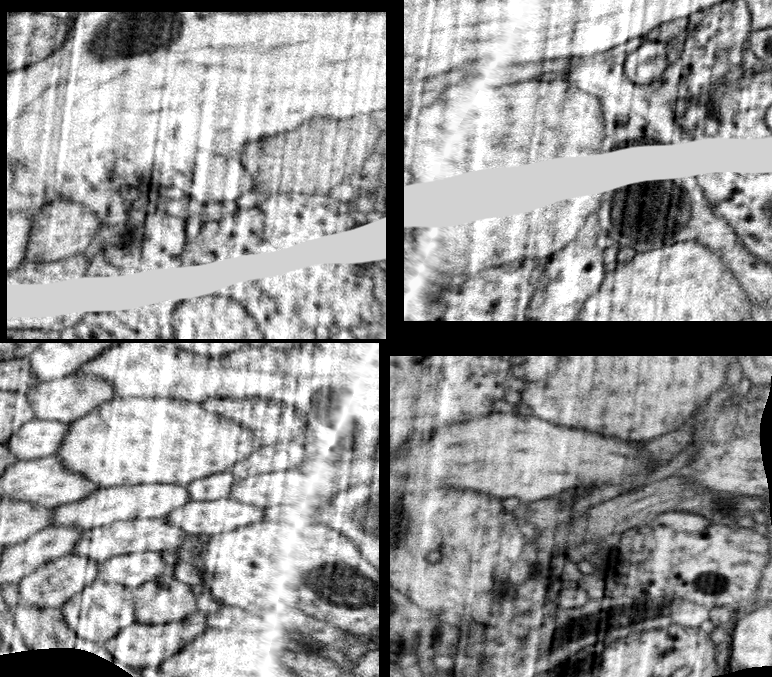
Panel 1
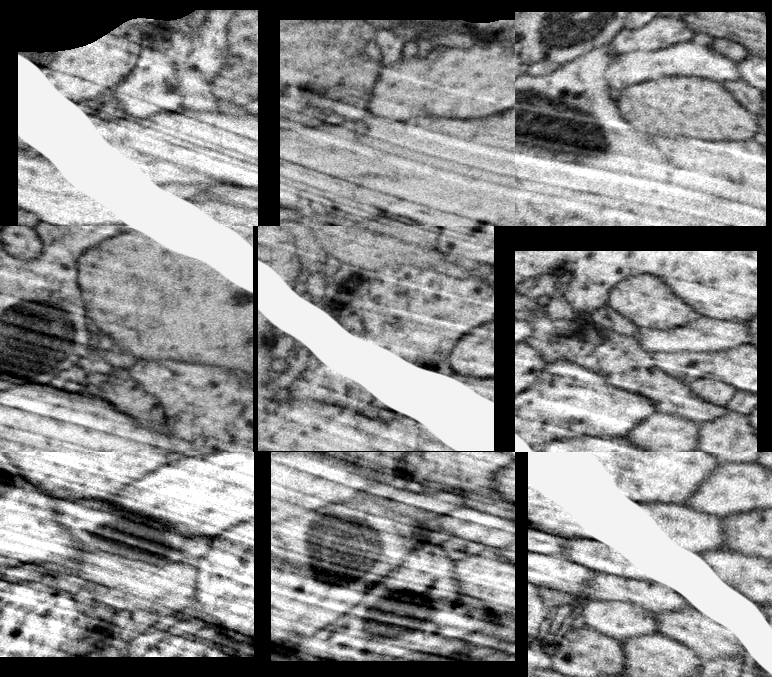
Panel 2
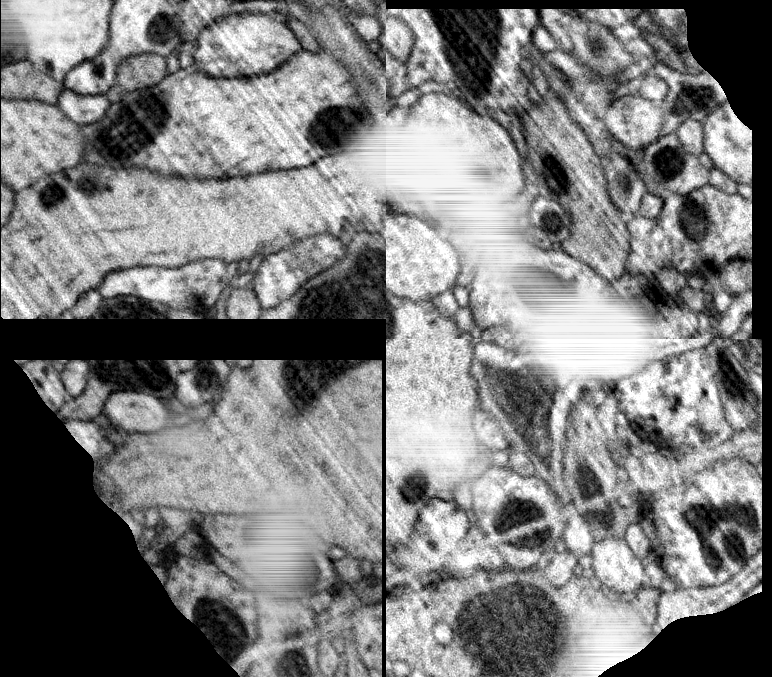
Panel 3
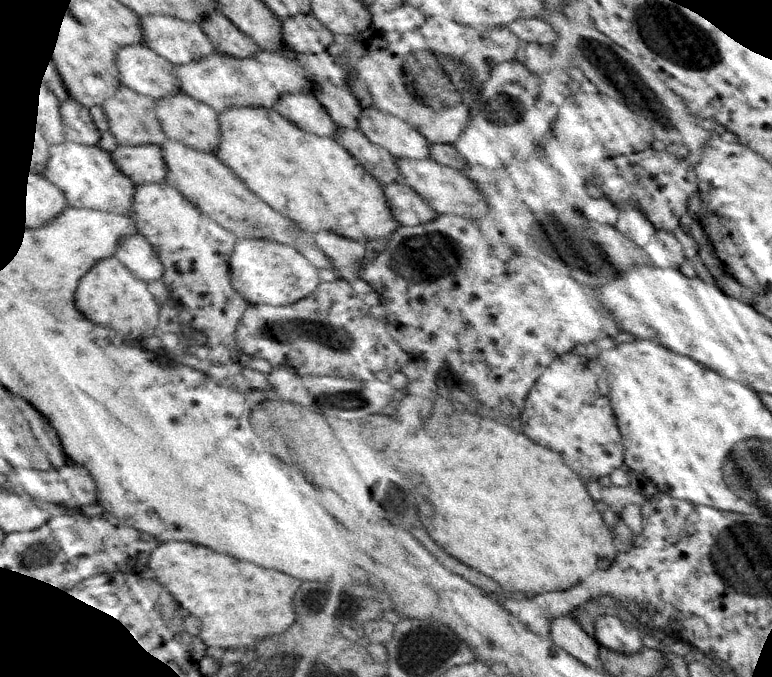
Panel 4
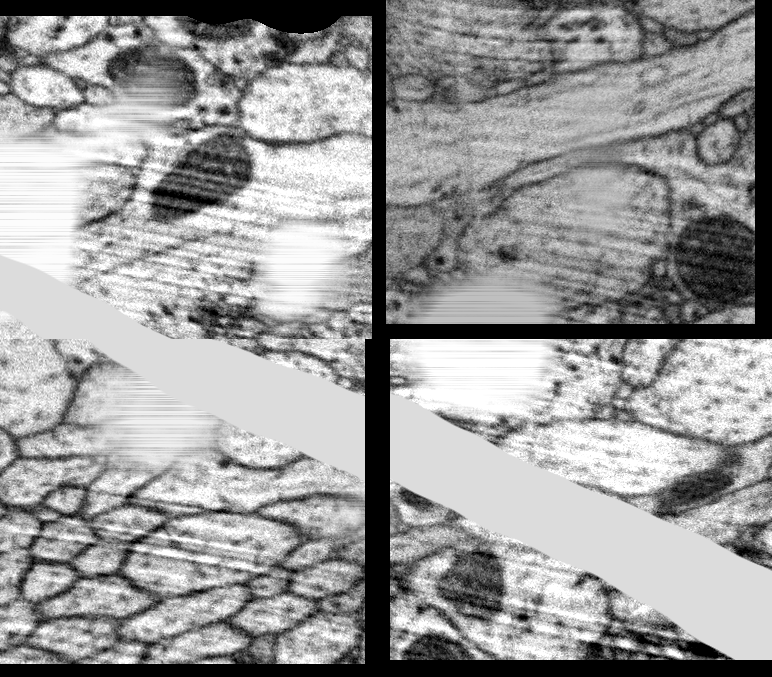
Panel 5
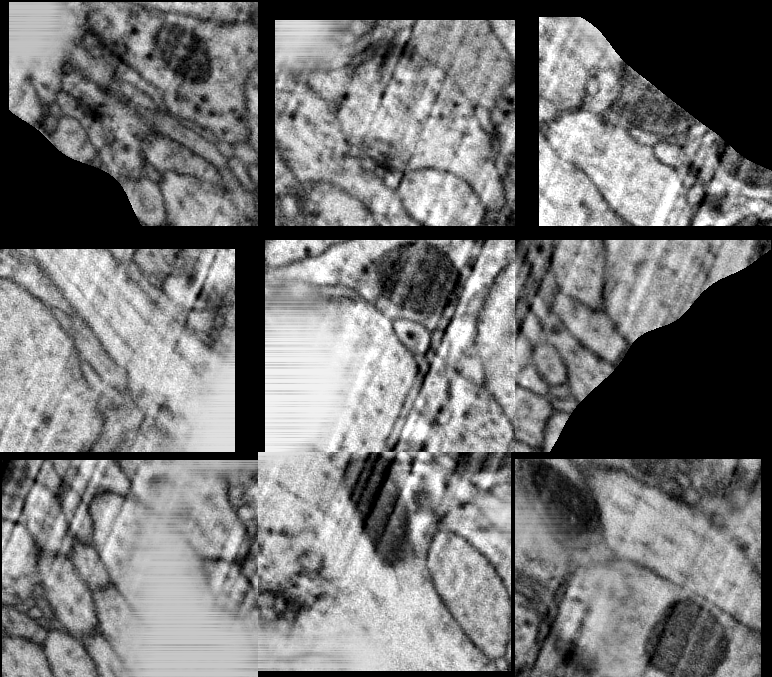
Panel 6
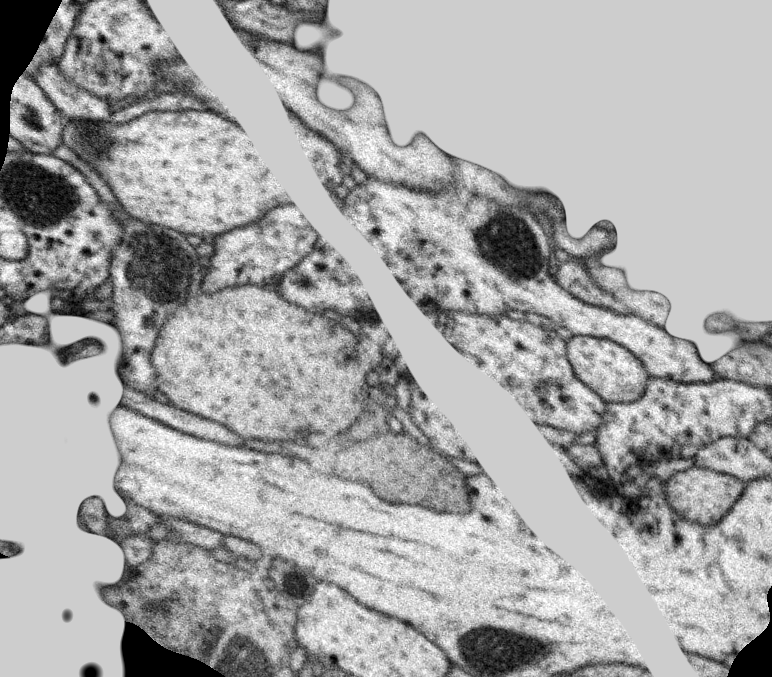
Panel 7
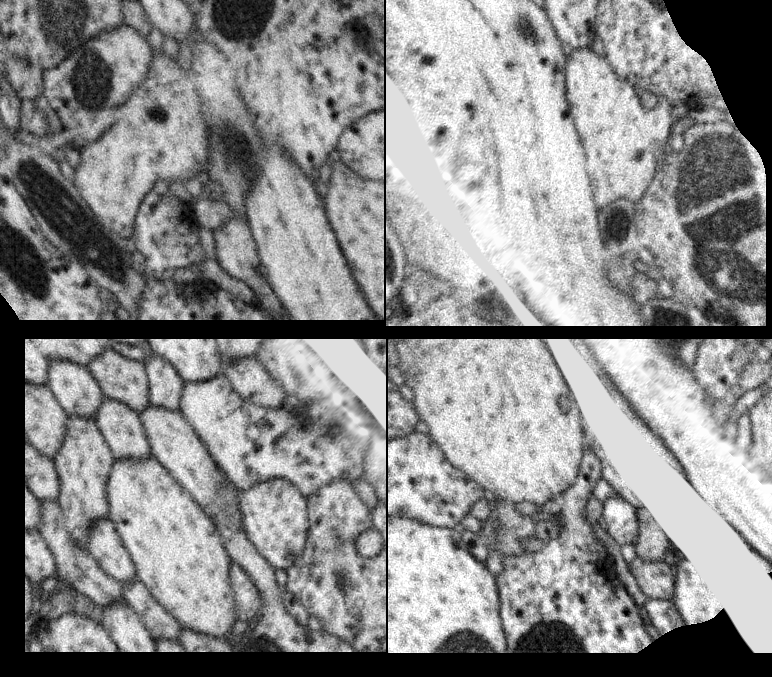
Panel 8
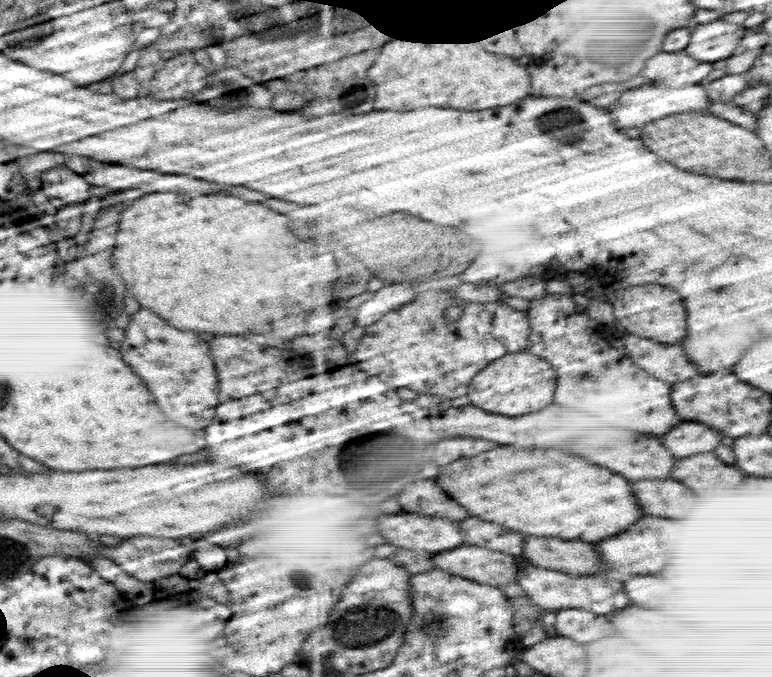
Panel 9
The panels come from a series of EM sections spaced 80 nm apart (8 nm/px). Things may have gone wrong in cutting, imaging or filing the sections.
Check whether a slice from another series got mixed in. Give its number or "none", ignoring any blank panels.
3

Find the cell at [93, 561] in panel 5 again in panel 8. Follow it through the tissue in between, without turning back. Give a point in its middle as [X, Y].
[120, 426]

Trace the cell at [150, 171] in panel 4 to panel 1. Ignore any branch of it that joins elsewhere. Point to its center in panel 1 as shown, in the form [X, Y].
[12, 376]

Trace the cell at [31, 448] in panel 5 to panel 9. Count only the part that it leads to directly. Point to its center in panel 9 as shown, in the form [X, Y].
[669, 362]

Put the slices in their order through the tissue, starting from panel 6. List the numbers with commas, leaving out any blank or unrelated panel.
6, 2, 5, 1, 7, 9, 8, 4

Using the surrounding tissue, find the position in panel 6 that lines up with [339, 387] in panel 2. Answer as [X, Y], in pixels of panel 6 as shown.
[351, 106]

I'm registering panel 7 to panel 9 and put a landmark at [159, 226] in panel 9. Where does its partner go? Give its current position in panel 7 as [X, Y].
[182, 369]

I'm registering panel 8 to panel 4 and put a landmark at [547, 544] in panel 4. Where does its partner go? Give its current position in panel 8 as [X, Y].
[538, 454]

